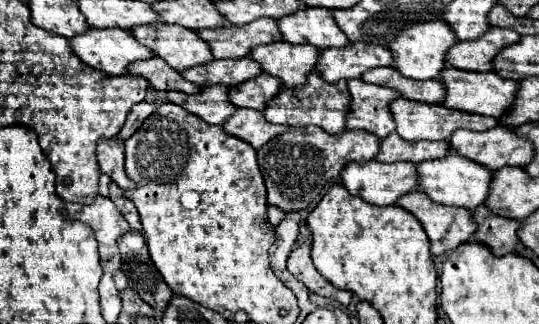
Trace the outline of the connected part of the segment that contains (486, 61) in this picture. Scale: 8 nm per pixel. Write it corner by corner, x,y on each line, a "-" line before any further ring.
491,28
487,34
483,34
477,40
469,40
469,42
457,42
449,54
447,54
447,62
453,68
459,70
471,70
471,72
491,72
491,60
495,60
495,56
511,46
517,44
521,40
521,34
517,34
515,30
509,28

